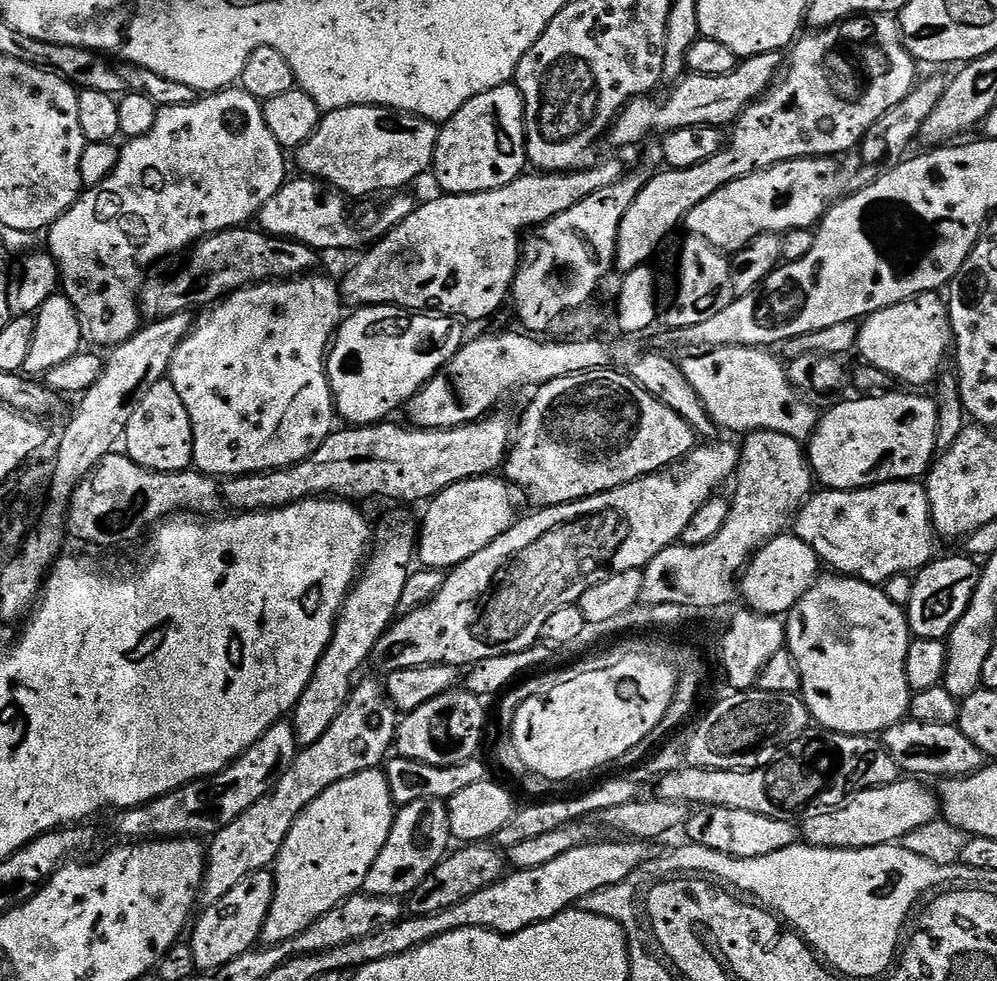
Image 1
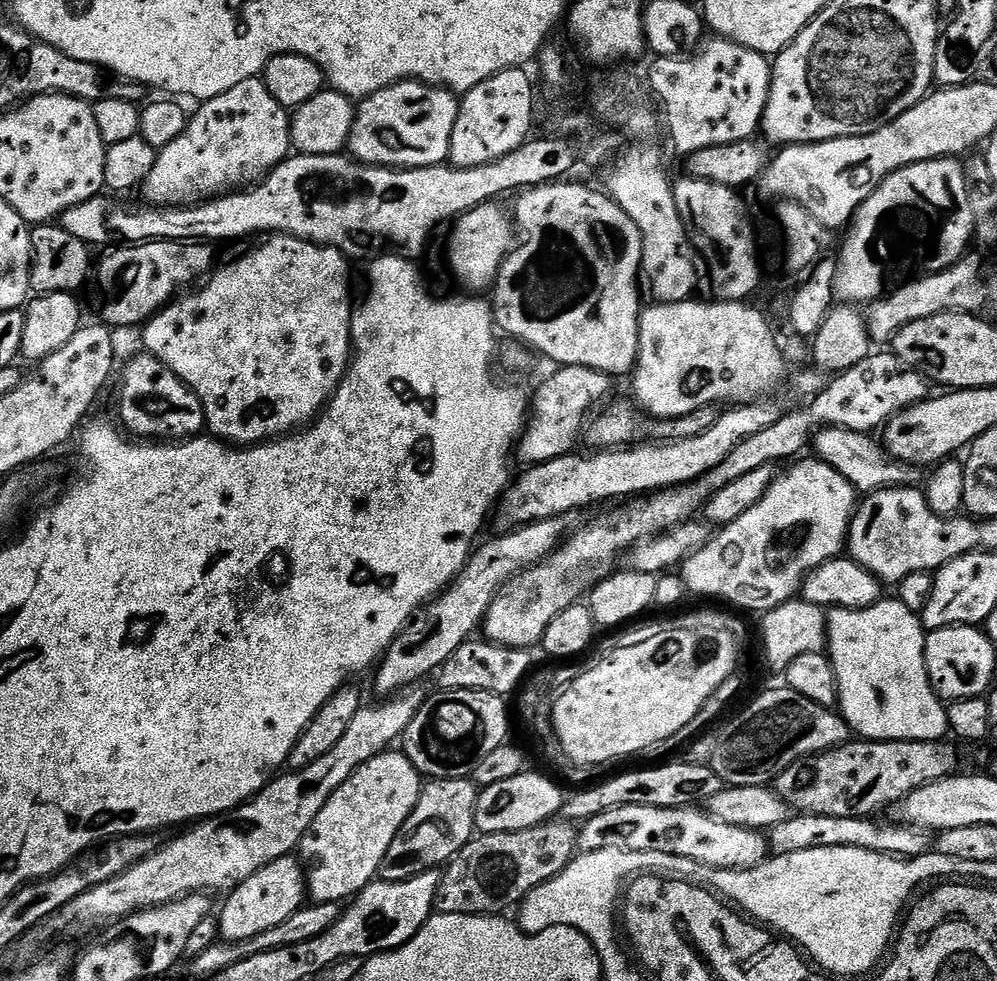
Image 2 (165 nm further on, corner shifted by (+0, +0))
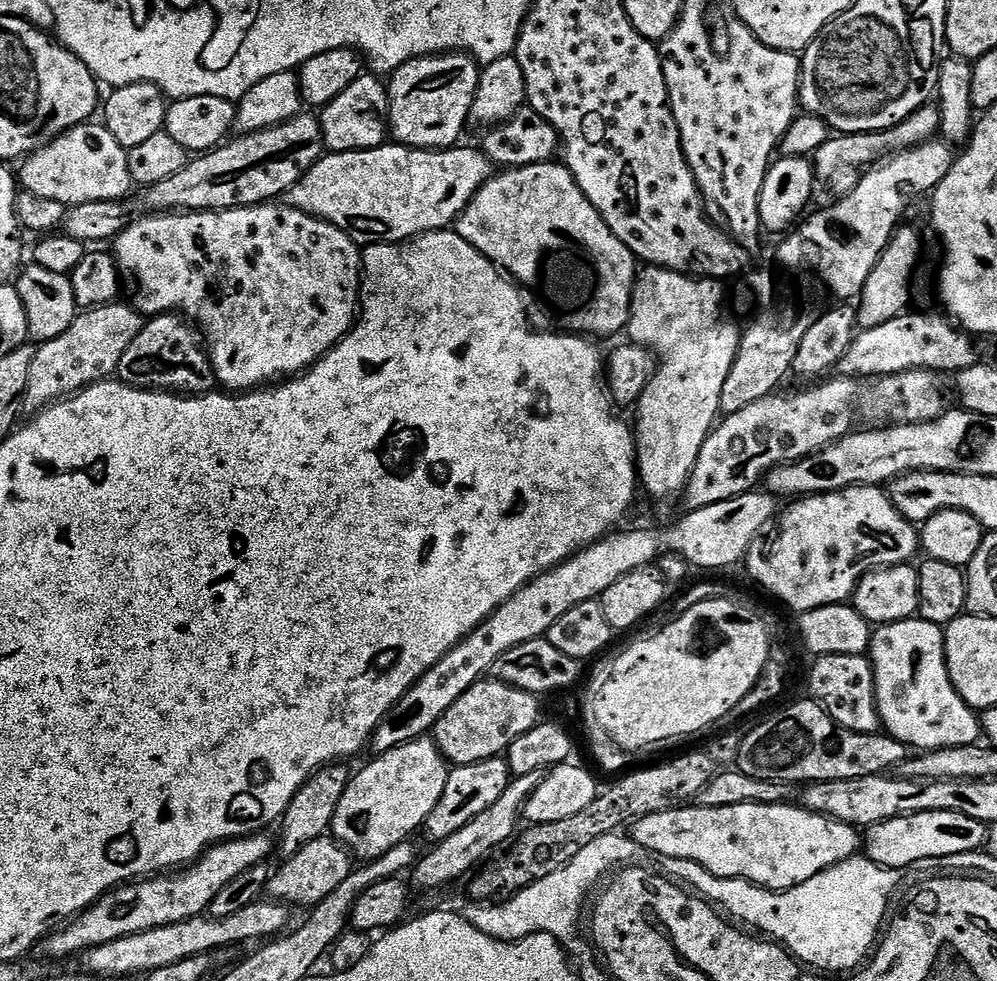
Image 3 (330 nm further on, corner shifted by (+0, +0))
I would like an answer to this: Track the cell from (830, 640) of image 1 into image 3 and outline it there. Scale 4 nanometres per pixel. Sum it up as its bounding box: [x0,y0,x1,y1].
[870,618,981,750]

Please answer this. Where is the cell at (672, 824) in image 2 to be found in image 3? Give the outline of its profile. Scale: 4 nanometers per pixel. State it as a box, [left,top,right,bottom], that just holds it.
[630,802,861,890]

